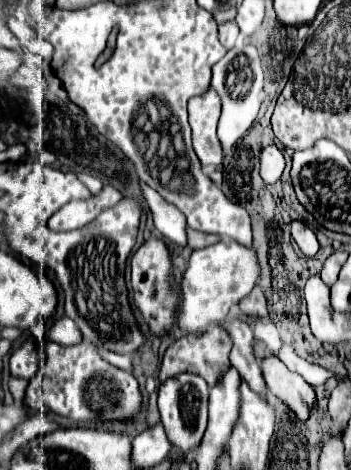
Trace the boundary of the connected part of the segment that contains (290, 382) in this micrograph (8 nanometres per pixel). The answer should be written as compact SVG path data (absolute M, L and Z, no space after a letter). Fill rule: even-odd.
M267 356L261 368L269 392L277 396L297 416L299 422L307 422L311 416L311 408L317 402L313 386L307 384L299 374L289 372L277 356Z

